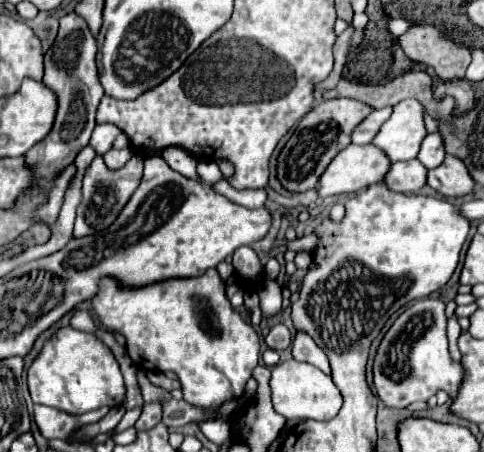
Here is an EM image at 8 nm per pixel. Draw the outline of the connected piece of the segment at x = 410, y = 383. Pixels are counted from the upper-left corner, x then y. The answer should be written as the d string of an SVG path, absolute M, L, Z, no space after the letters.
M422 298L404 310L386 332L374 360L374 386L386 406L406 408L412 402L428 400L438 390L444 390L450 400L456 400L464 380L464 366L450 358L444 308L444 302L438 298Z

